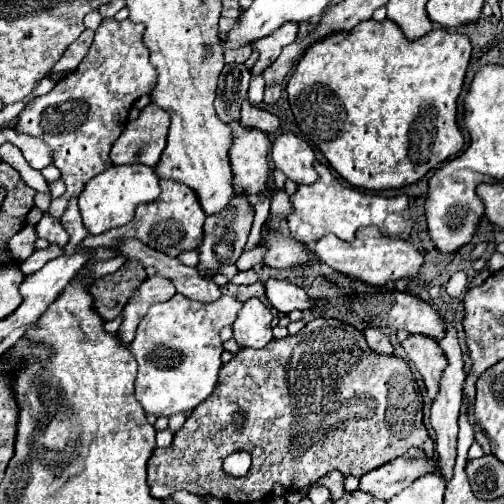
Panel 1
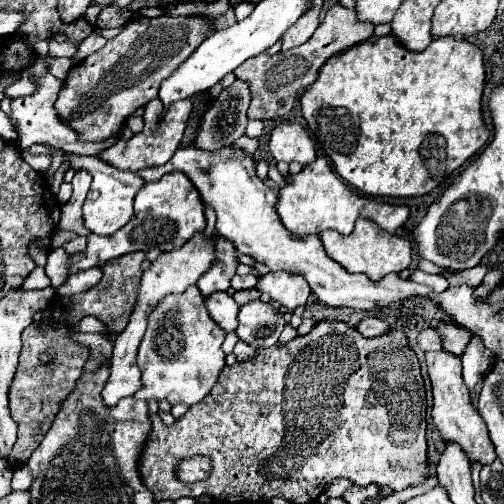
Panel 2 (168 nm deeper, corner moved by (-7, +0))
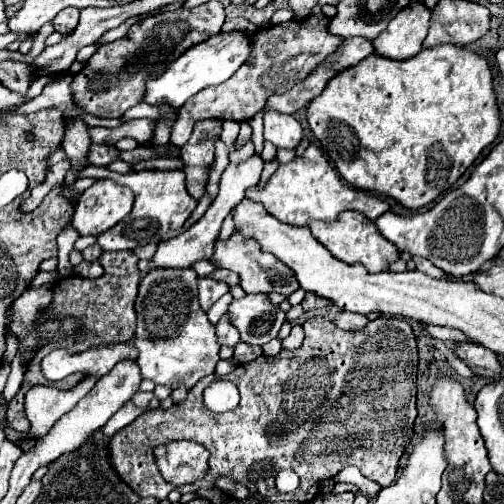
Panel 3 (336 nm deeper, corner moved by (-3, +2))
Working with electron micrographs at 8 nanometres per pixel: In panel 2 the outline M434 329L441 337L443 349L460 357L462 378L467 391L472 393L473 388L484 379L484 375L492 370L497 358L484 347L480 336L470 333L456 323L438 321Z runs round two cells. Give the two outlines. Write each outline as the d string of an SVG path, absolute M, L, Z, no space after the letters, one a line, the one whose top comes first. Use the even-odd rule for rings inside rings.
M438 321L434 327L435 332L441 337L443 349L452 355L461 357L467 343L470 343L470 331L459 327L456 323Z
M472 334L470 343L467 343L463 355L460 357L462 362L462 378L465 381L467 391L472 393L475 386L484 379L495 365L497 358L493 352L484 347L480 336Z

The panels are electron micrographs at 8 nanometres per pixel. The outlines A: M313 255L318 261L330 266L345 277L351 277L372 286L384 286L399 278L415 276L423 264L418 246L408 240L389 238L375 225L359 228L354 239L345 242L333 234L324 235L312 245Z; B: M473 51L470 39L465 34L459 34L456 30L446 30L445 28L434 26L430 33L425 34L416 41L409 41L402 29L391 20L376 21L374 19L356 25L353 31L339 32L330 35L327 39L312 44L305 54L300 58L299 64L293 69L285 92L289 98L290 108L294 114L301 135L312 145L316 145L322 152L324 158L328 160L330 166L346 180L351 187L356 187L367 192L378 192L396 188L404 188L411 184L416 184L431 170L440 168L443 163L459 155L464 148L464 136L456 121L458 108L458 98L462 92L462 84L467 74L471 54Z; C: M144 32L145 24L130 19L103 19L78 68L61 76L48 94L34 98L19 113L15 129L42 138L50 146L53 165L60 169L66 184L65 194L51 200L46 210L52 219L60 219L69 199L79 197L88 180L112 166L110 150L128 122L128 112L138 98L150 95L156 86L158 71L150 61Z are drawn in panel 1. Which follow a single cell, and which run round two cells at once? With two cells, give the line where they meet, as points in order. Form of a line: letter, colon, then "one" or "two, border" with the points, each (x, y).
A: one
B: one
C: one

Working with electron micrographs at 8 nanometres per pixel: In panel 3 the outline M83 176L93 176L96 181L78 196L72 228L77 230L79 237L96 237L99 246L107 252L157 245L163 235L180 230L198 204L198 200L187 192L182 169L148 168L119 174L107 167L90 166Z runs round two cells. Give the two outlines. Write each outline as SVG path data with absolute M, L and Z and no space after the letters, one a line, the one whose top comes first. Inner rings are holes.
M87 167L83 176L93 176L95 179L110 179L115 183L127 186L134 195L134 205L130 214L123 218L118 225L96 237L99 246L104 251L135 250L138 246L158 244L163 235L172 230L180 230L191 212L195 210L198 200L195 200L186 187L186 177L183 170L146 169L119 174L108 170L107 167Z
M96 179L93 186L78 196L76 210L72 218L72 228L77 230L79 237L99 237L126 218L127 214L131 213L133 205L134 195L130 188L110 179Z

